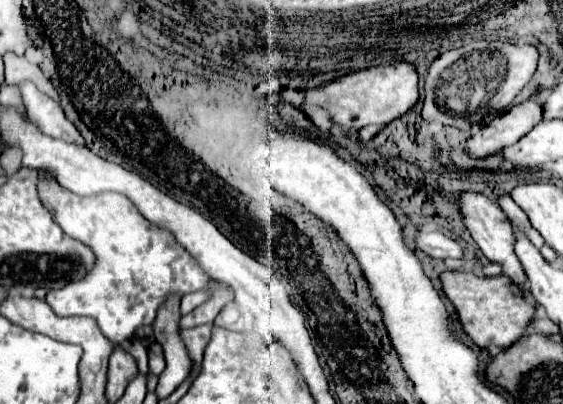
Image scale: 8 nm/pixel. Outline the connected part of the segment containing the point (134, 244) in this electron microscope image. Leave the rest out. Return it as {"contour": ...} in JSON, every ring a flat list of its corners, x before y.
{"contour":[[40,171,40,173,46,175,42,185,40,185,40,197,54,211,54,217,56,217,58,225,64,229,64,233,68,233,70,237,90,245,92,251,96,253,96,265,82,281,70,283,62,289,48,291,46,301,54,309,54,313,94,317,98,321,98,327,102,329,102,333,112,343,120,345,122,341,132,339,140,327,154,325,158,309,166,303,166,299,170,295,182,297,190,291,198,291,198,289,208,285,208,277,196,265,196,261,190,257,190,253,186,249,182,249,172,239,170,233,166,233,166,231,154,227,152,223,148,223,124,195,104,193,104,195,96,195,96,197,78,197,76,193,60,187,50,173,46,173,46,171]]}

